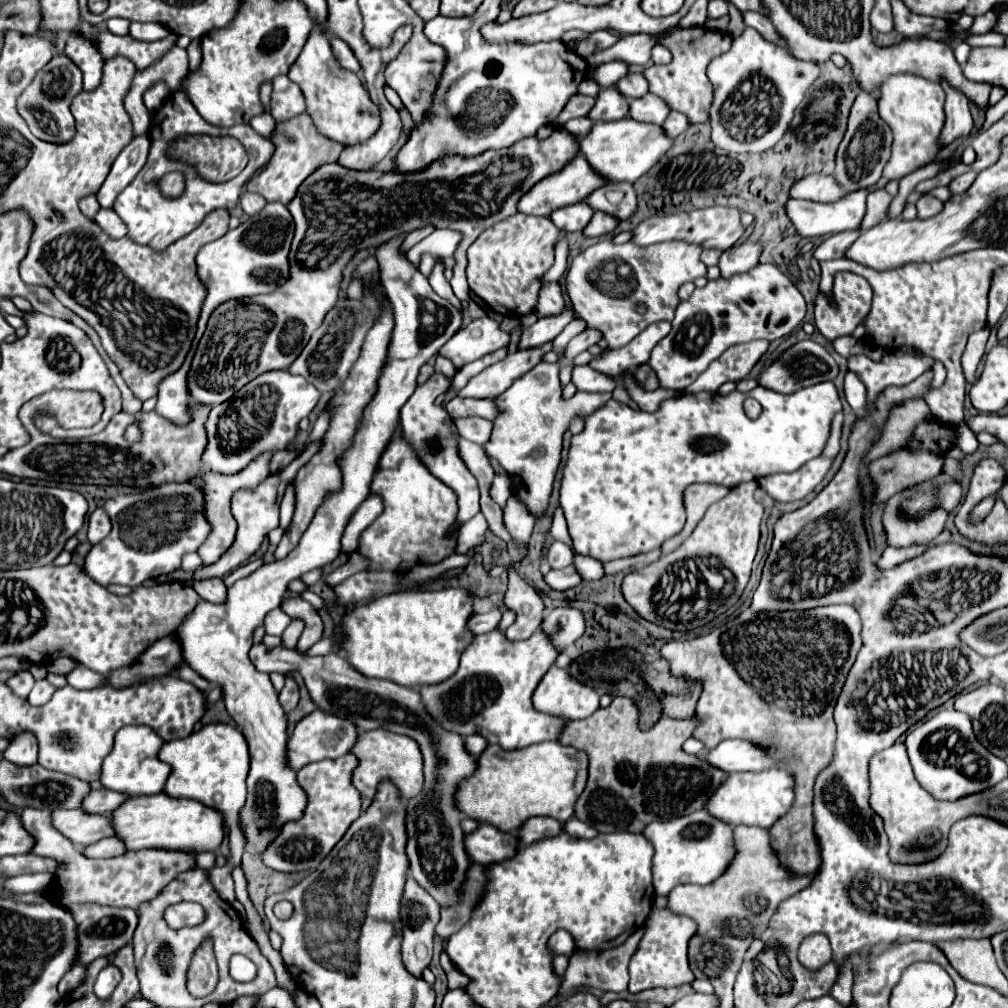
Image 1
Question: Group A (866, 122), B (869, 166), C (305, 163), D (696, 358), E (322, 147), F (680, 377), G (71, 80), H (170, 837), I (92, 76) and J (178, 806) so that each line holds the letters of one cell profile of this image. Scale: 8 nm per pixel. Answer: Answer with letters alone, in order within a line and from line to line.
A B
C E
D F
G
H J
I

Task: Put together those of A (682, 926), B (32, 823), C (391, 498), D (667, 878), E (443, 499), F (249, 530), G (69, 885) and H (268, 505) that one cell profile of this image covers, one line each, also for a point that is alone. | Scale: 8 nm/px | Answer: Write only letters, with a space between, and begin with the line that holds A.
A
B G
C E
D
F H

